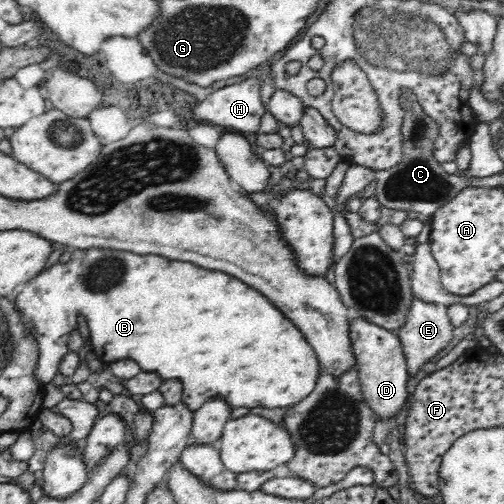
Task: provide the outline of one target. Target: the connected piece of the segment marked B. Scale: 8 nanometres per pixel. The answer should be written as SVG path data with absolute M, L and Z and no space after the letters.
M88 248L73 250L70 259L65 264L59 264L43 271L39 276L30 280L25 286L21 286L13 295L15 303L24 313L26 319L32 321L35 332L37 333L40 354L38 354L38 379L42 383L48 384L56 374L58 366L69 353L68 340L71 333L78 327L78 316L84 314L88 322L90 333L92 334L93 348L96 355L105 362L106 365L121 358L130 358L136 360L138 365L144 371L158 371L162 375L162 380L169 378L178 378L184 383L184 392L182 402L188 404L193 410L198 410L210 398L222 396L230 400L230 405L234 410L238 406L246 409L253 409L254 406L266 409L287 408L296 405L298 402L307 398L307 396L317 387L318 378L321 375L321 364L318 360L315 350L306 341L304 334L290 322L260 290L248 286L246 282L238 280L236 276L230 276L220 270L206 270L202 266L196 266L192 262L184 262L178 259L171 259L158 253L139 255L130 251L121 251L118 249Z

